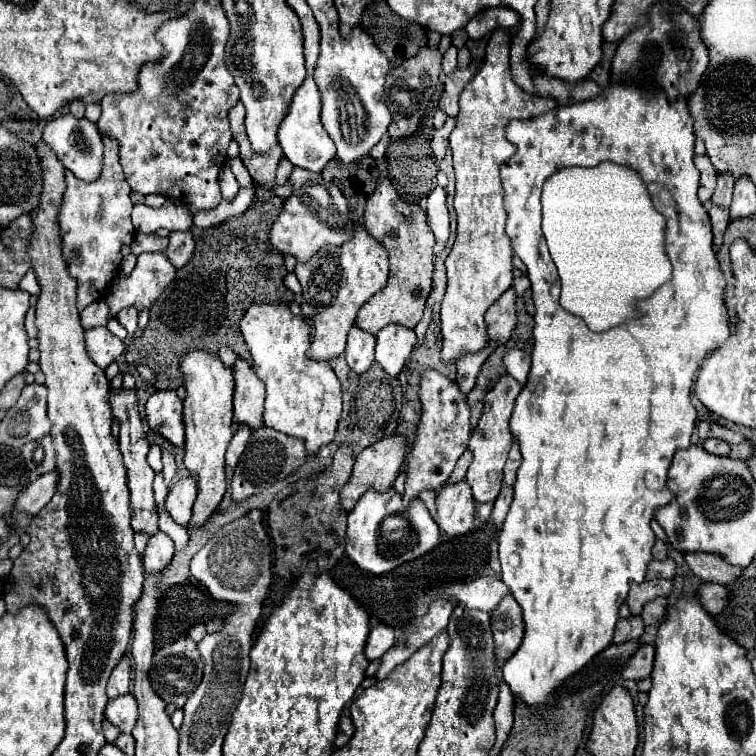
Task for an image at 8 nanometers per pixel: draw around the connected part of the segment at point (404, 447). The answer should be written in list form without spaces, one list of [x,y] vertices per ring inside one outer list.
[[[394,433],[390,437],[384,437],[376,443],[372,443],[370,447],[366,447],[362,453],[358,453],[356,457],[356,463],[354,463],[354,471],[352,471],[352,477],[350,481],[344,485],[342,489],[342,507],[346,511],[352,511],[354,505],[358,503],[358,499],[366,493],[366,489],[374,487],[378,491],[382,489],[390,489],[392,483],[396,481],[398,473],[400,473],[400,467],[404,463],[404,457],[406,457],[406,451],[408,451],[408,441],[404,435],[400,433]]]

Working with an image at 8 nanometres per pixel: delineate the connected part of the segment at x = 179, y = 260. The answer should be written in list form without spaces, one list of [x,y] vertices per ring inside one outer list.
[[[174,231],[174,233],[170,233],[168,239],[170,239],[170,245],[166,249],[166,255],[176,269],[182,269],[182,265],[186,265],[186,261],[190,261],[192,251],[194,251],[192,233],[190,231]]]

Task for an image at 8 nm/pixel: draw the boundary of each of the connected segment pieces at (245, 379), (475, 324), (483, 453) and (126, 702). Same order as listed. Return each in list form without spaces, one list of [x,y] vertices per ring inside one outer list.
[[[246,359],[234,363],[236,387],[234,387],[234,423],[248,425],[252,431],[264,427],[262,407],[264,407],[264,387],[256,379]]]
[[[502,29],[494,31],[480,71],[460,95],[460,113],[450,135],[456,171],[454,209],[458,217],[456,243],[446,257],[448,291],[442,301],[442,359],[456,361],[462,353],[476,353],[486,345],[484,313],[498,297],[512,287],[512,255],[514,249],[504,233],[506,211],[502,205],[504,191],[500,183],[500,165],[516,153],[504,137],[504,127],[512,119],[532,119],[556,107],[552,97],[530,95],[520,89],[510,71],[510,35]]]
[[[502,375],[498,379],[498,383],[484,397],[484,409],[482,409],[482,415],[478,421],[478,429],[472,431],[472,437],[468,443],[468,451],[472,451],[474,459],[472,459],[472,465],[466,475],[466,481],[470,483],[474,499],[478,503],[494,501],[502,489],[502,469],[508,459],[508,451],[512,447],[512,435],[508,431],[508,421],[510,421],[514,401],[516,401],[520,389],[522,389],[522,385],[518,385],[518,381],[514,381],[514,377]]]
[[[120,695],[114,699],[108,699],[106,705],[106,719],[120,727],[122,733],[130,733],[136,725],[138,719],[138,707],[136,707],[136,699],[132,695]]]

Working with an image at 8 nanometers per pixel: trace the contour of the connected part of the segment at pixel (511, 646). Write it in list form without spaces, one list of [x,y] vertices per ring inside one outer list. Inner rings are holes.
[[[508,595],[490,617],[492,617],[492,633],[494,633],[494,645],[496,645],[494,647],[496,659],[504,663],[514,655],[514,651],[520,647],[524,639],[522,609],[516,603],[516,599]]]

